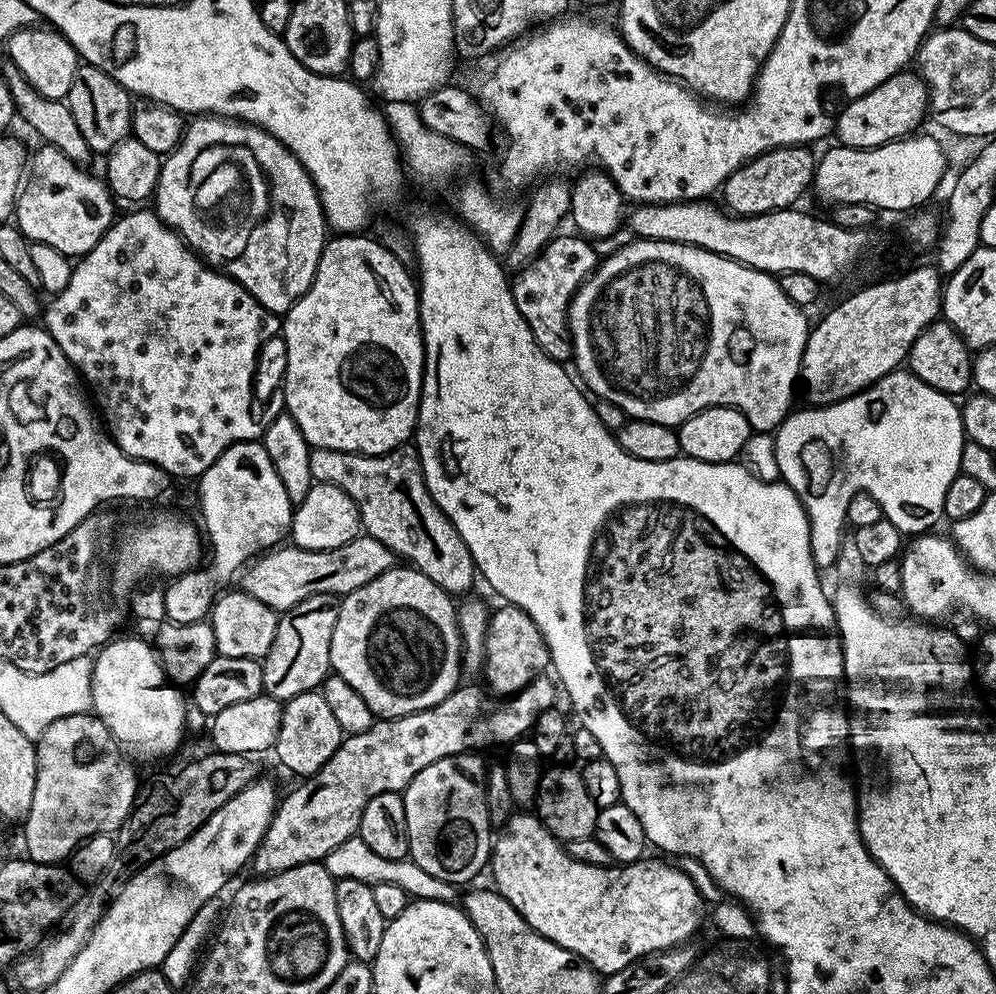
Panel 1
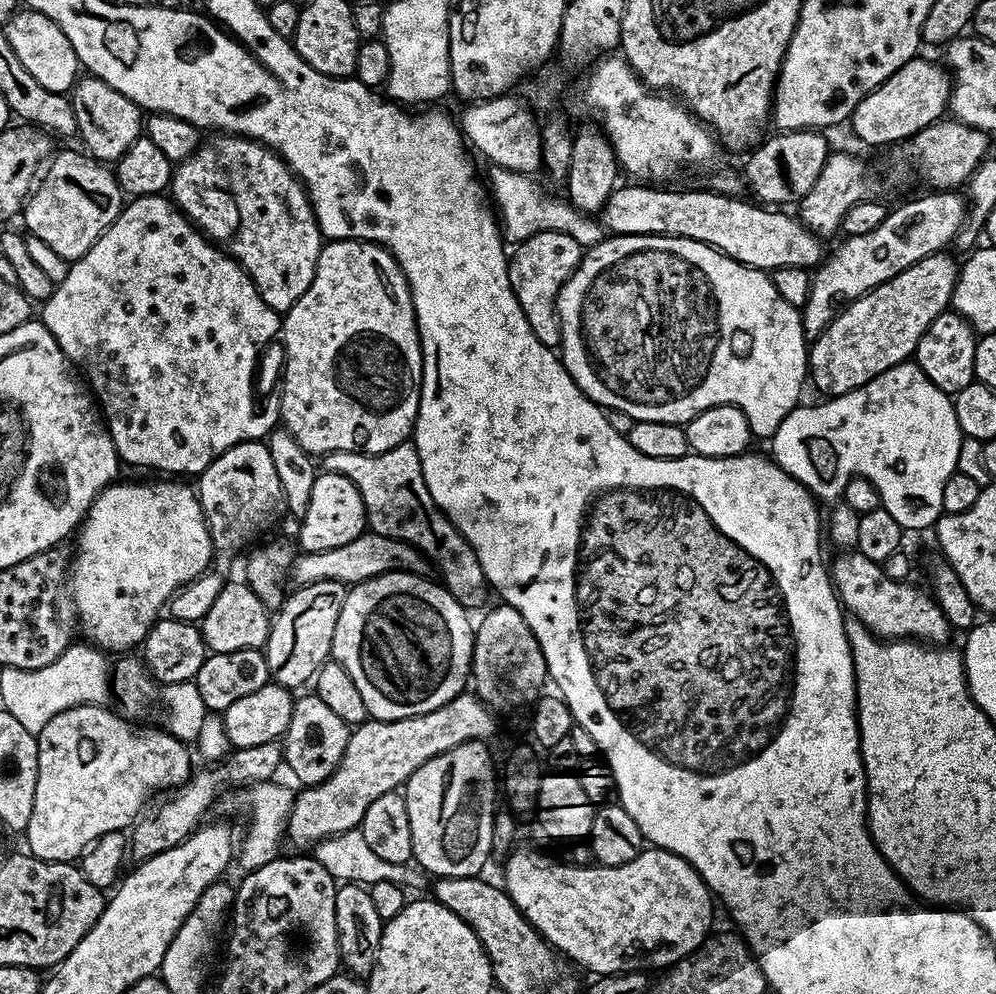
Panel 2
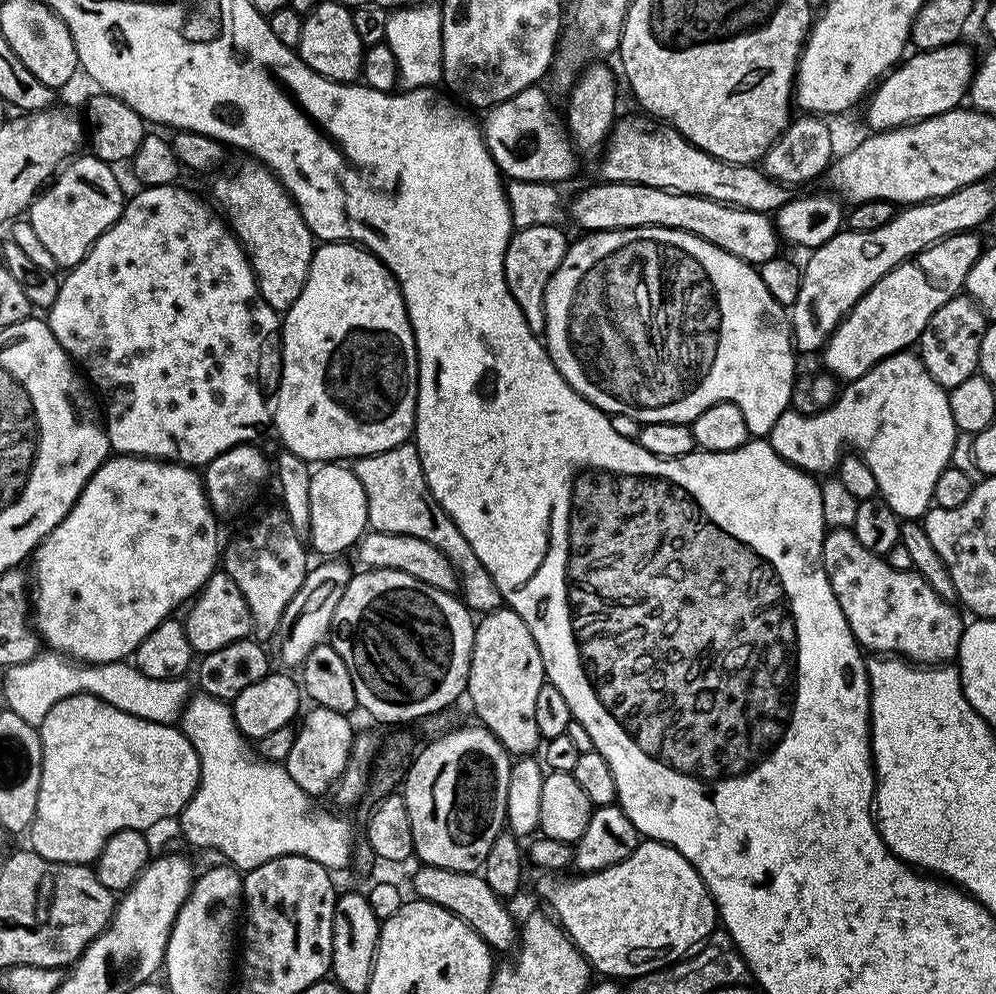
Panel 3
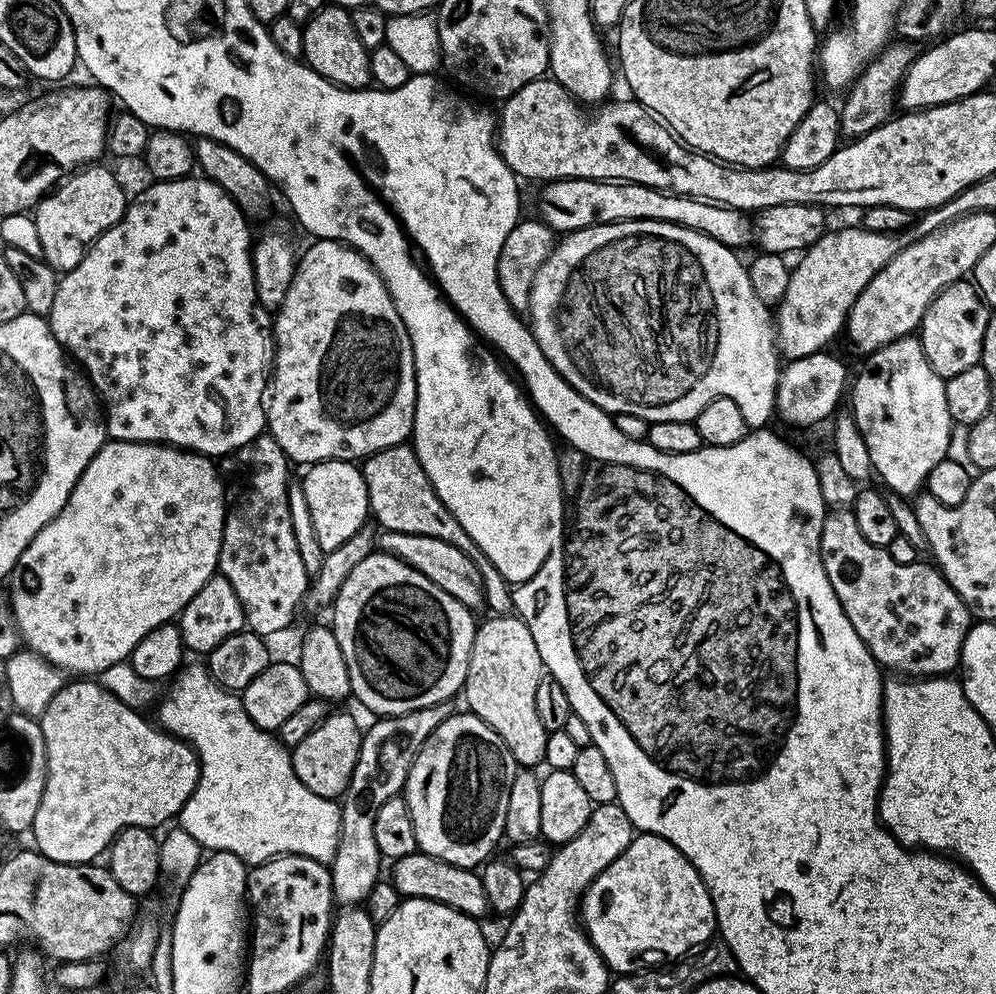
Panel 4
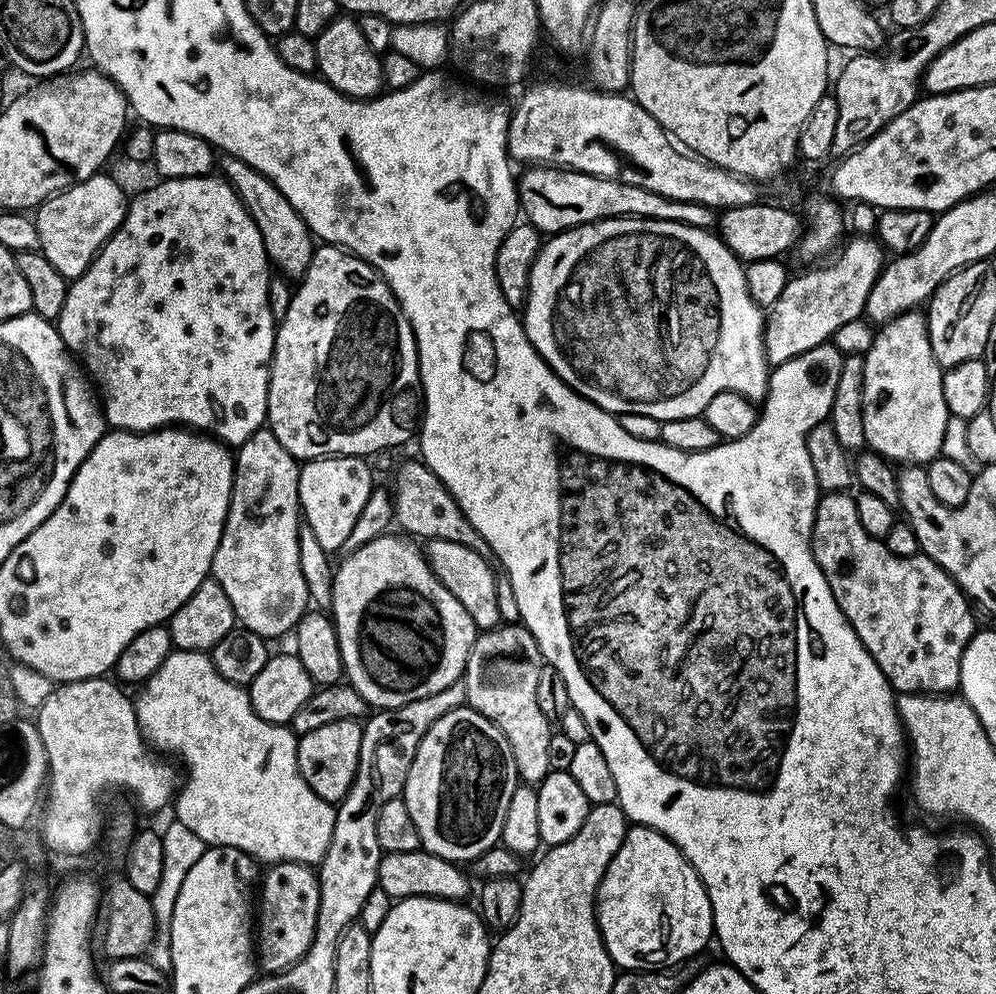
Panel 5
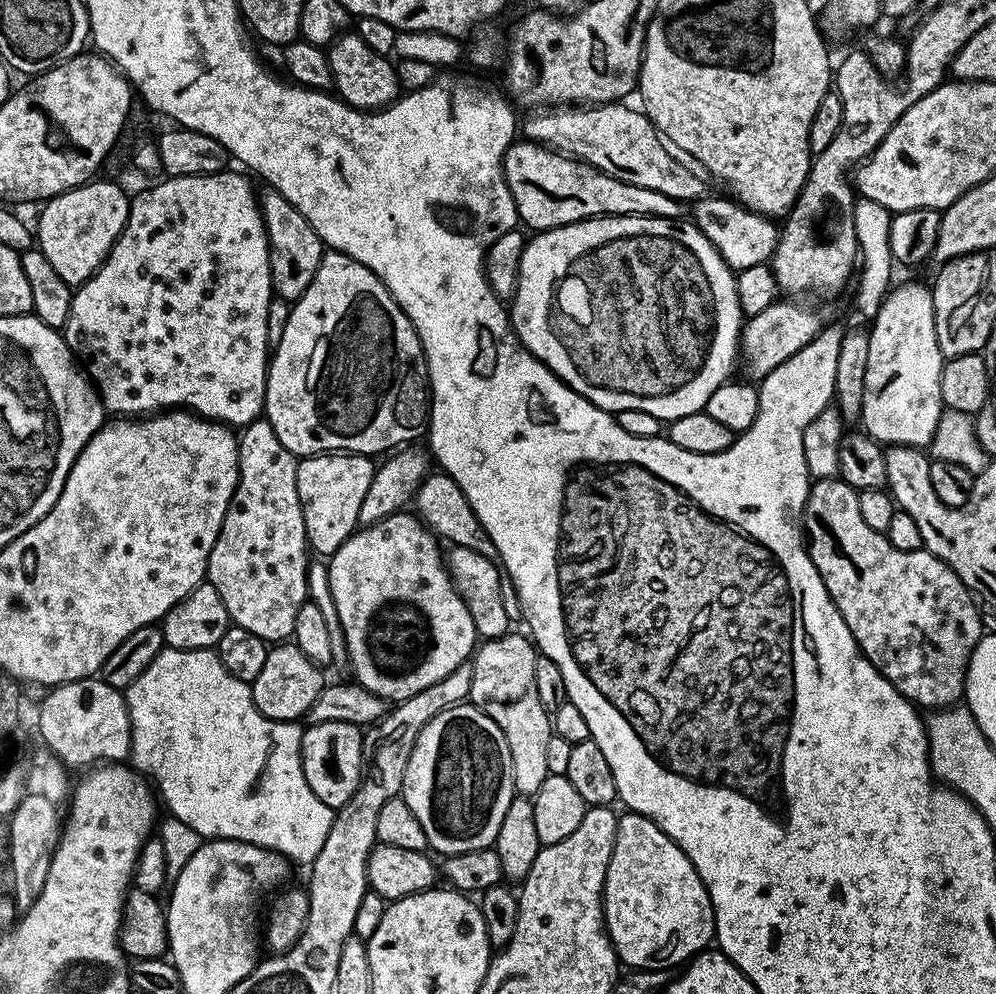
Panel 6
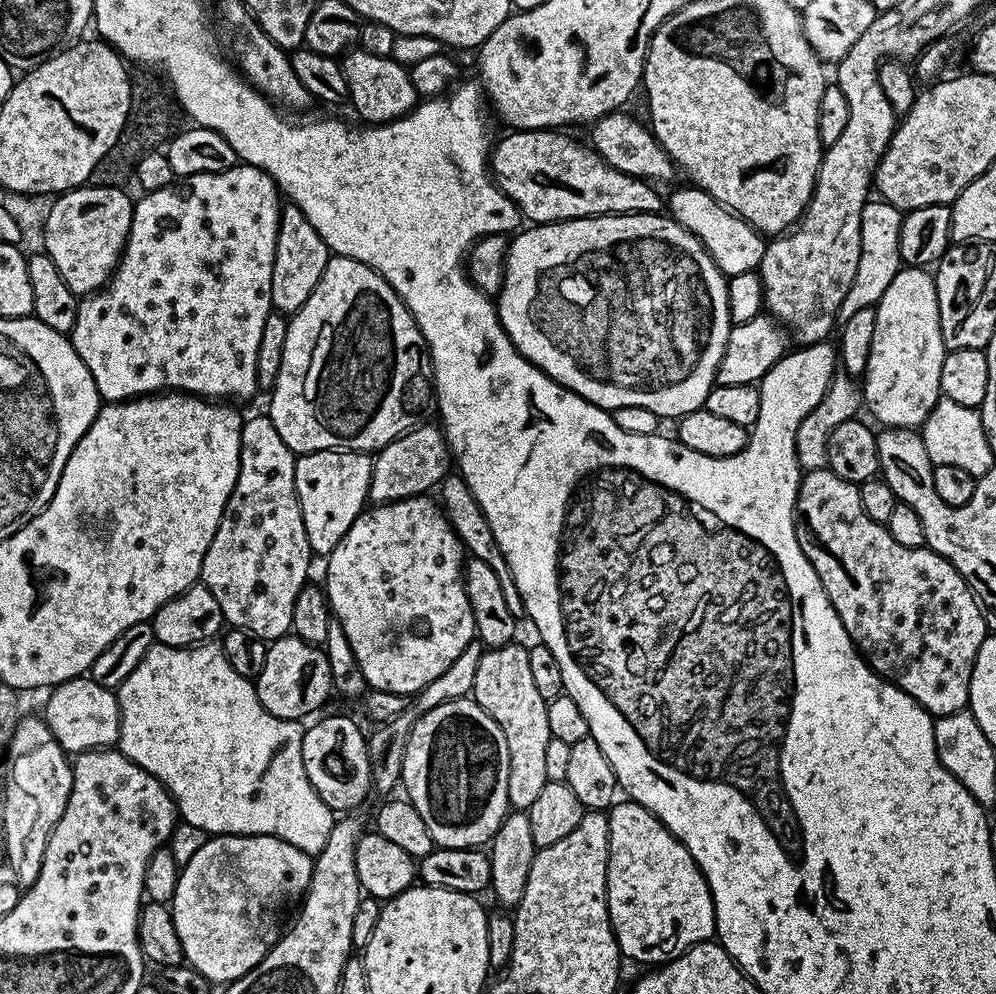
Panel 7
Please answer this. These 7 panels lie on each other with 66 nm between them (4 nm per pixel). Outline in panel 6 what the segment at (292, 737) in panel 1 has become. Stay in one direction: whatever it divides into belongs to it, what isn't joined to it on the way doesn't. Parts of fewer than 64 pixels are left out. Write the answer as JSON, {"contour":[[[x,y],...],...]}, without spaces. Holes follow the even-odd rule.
{"contour":[[[350,722],[308,724],[300,738],[300,757],[310,790],[314,790],[321,798],[343,797],[349,790],[358,787],[362,779],[365,762],[364,732],[361,725]]]}

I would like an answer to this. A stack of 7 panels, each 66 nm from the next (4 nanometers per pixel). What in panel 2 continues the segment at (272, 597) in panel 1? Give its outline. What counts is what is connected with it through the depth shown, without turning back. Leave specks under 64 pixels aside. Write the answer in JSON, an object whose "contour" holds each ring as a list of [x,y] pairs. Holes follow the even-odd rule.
{"contour":[[[365,530],[358,538],[354,538],[354,542],[346,542],[346,546],[334,546],[334,550],[304,552],[297,555],[290,576],[293,581],[296,579],[296,584],[300,586],[323,580],[337,580],[351,586],[387,572],[399,570],[424,574],[429,571],[429,568],[430,564],[424,553],[419,552],[414,546],[371,530]]]}

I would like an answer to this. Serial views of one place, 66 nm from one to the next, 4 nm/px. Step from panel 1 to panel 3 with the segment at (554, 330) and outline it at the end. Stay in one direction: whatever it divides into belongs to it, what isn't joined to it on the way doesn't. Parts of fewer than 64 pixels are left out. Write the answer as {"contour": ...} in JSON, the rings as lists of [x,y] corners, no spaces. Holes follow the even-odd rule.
{"contour":[[[544,224],[517,228],[512,233],[504,255],[504,273],[506,286],[510,294],[514,294],[514,302],[518,302],[518,310],[522,310],[522,318],[526,318],[526,326],[537,334],[544,330],[544,295],[546,286],[558,270],[562,258],[570,243],[570,236],[556,224]]]}

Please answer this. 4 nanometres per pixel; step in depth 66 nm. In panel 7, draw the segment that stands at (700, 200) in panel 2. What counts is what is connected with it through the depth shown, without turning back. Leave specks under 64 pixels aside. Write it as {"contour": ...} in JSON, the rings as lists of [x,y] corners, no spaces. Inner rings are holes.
{"contour":[[[512,130],[507,133],[496,144],[496,149],[492,152],[492,164],[490,163],[490,175],[501,190],[515,202],[520,210],[521,217],[528,216],[533,225],[538,224],[556,224],[560,220],[580,220],[583,216],[603,216],[605,214],[656,214],[662,208],[662,196],[655,192],[653,185],[649,181],[641,180],[634,176],[627,176],[618,170],[614,170],[608,163],[602,159],[599,154],[593,150],[587,143],[579,144],[576,140],[571,140],[565,133],[560,130]]]}

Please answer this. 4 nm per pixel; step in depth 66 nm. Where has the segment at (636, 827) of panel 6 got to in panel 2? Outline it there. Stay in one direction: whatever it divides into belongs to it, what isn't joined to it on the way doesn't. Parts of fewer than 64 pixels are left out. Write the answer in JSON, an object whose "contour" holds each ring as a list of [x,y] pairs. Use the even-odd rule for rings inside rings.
{"contour":[[[513,847],[503,861],[504,891],[557,953],[565,952],[574,963],[589,968],[592,974],[605,976],[611,972],[663,969],[691,956],[710,935],[708,927],[712,924],[714,905],[712,893],[705,886],[704,879],[686,861],[664,848],[645,847],[631,862],[630,871],[648,883],[645,888],[608,888],[614,876],[611,868],[579,868],[556,859],[555,855],[548,853],[547,856],[536,848],[520,847]]]}

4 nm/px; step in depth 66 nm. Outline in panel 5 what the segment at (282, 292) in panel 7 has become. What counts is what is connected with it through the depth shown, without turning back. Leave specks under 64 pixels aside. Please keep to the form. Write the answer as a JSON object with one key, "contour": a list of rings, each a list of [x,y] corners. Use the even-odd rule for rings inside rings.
{"contour":[[[225,155],[219,161],[218,168],[221,168],[219,171],[222,173],[223,179],[231,184],[242,204],[246,206],[250,218],[254,218],[254,226],[258,226],[258,234],[262,234],[266,254],[274,265],[275,271],[277,268],[280,271],[277,273],[289,282],[303,280],[312,261],[314,237],[304,219],[298,214],[298,210],[294,210],[294,206],[290,206],[290,202],[286,202],[286,194],[282,194],[282,190],[278,190],[278,186],[274,186],[274,182],[270,182],[270,178],[266,178],[261,172],[254,170],[254,166],[233,156]]]}

